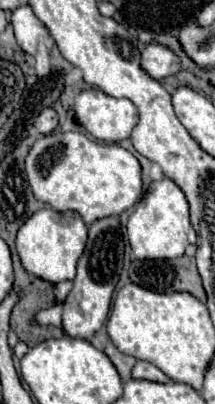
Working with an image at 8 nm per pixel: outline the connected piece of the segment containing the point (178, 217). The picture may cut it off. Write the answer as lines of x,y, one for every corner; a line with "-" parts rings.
164,177
162,181
154,181
144,193
142,201
136,205
126,227
136,259
178,259
184,255
191,228
188,201
172,179

